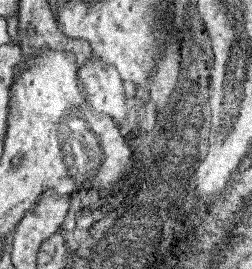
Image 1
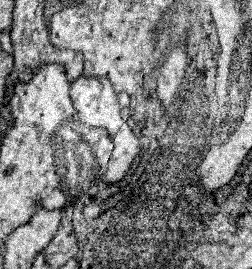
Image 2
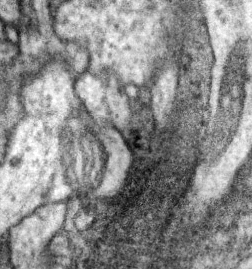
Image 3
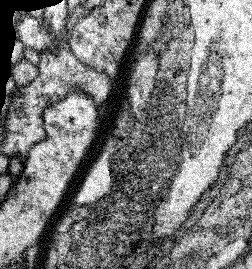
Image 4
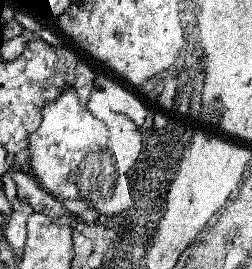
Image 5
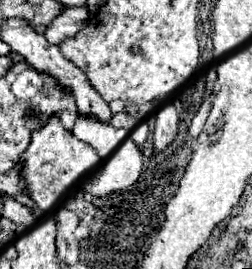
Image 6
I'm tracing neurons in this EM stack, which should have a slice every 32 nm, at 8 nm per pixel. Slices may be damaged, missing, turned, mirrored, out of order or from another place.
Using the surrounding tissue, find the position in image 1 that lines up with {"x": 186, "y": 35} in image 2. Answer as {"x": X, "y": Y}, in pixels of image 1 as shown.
{"x": 179, "y": 45}

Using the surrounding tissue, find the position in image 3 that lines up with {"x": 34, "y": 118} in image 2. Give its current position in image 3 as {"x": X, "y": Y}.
{"x": 41, "y": 108}

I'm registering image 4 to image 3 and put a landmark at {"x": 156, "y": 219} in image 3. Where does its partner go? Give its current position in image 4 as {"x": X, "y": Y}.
{"x": 143, "y": 201}

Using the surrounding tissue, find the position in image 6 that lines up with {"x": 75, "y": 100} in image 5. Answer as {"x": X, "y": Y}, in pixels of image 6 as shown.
{"x": 60, "y": 120}

